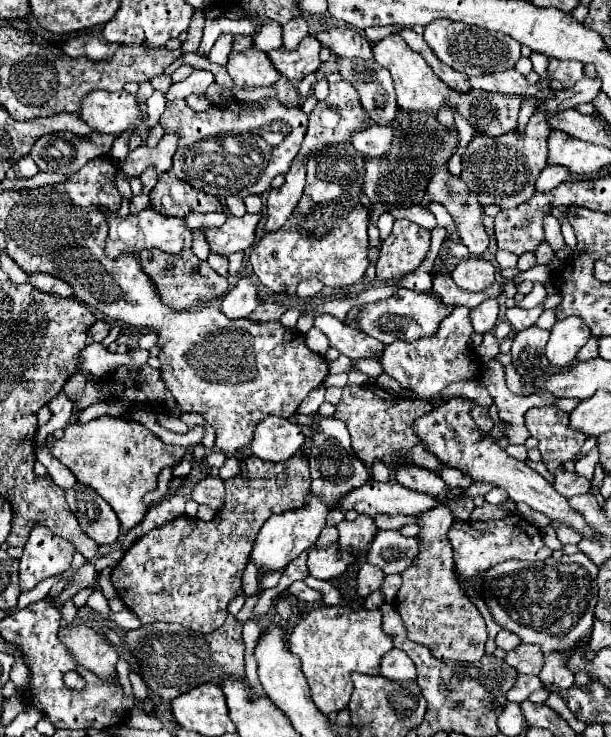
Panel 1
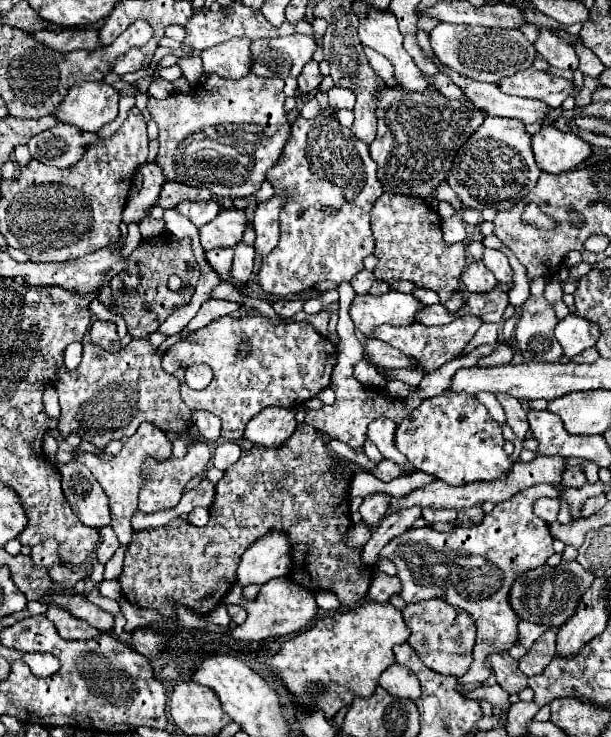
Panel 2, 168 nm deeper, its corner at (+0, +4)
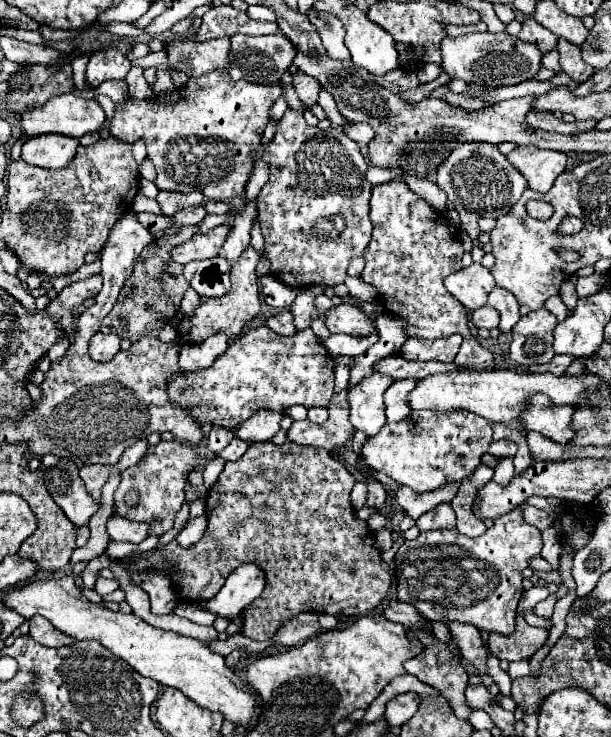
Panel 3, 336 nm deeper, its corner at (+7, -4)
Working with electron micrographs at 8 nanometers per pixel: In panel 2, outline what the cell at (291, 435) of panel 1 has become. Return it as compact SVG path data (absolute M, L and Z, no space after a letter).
M266 407L260 415L248 421L244 439L252 441L254 445L276 449L296 431L296 425L298 423L294 419L294 409Z

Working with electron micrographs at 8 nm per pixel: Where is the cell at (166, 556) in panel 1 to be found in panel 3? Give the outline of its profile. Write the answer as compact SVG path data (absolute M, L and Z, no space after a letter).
M251 443L247 453L233 463L225 463L217 483L207 493L207 533L199 543L181 549L173 539L165 549L155 549L127 559L131 571L157 569L161 563L171 563L169 577L183 601L207 601L219 593L229 573L241 563L255 563L265 571L267 583L263 593L242 612L242 634L255 641L267 641L275 631L299 613L347 613L351 617L367 615L377 609L393 583L391 565L383 561L375 547L375 533L361 521L351 505L351 489L355 477L347 467L333 459L329 451L315 447L299 447L295 443Z

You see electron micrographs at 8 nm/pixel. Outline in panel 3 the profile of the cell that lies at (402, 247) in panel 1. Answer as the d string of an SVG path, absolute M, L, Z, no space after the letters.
M391 179L373 187L369 201L369 217L373 221L373 239L365 249L365 269L361 279L377 287L379 303L389 315L405 321L405 335L415 339L441 339L453 333L463 337L455 365L481 371L493 365L493 355L469 331L467 309L451 297L443 287L447 275L463 269L463 247L459 229L449 223L447 215L429 207L405 181Z

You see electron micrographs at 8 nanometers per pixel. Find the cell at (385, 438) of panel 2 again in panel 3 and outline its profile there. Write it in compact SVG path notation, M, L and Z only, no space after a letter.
M375 371L373 375L363 377L357 385L349 385L347 389L349 421L355 429L365 431L367 437L377 435L379 429L385 425L383 395L391 385L391 377Z

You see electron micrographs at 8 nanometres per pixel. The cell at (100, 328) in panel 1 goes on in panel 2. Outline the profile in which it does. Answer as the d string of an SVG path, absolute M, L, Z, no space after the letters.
M94 321L90 327L90 339L94 345L100 345L102 349L120 349L120 339L116 335L116 325L112 321Z

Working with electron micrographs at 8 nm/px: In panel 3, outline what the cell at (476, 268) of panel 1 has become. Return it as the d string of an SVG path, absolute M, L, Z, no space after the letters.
M473 263L445 279L445 289L467 309L475 311L487 303L487 295L493 291L495 281L481 263Z

